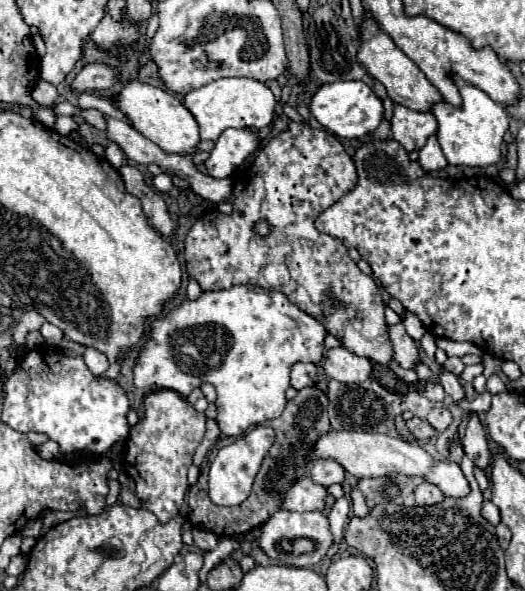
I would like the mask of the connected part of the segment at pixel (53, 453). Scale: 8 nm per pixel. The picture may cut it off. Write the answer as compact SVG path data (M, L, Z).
M47 440L47 442L43 442L41 446L37 446L37 452L39 452L39 456L45 458L45 460L57 460L59 454L61 454L59 444L57 444L55 440Z

